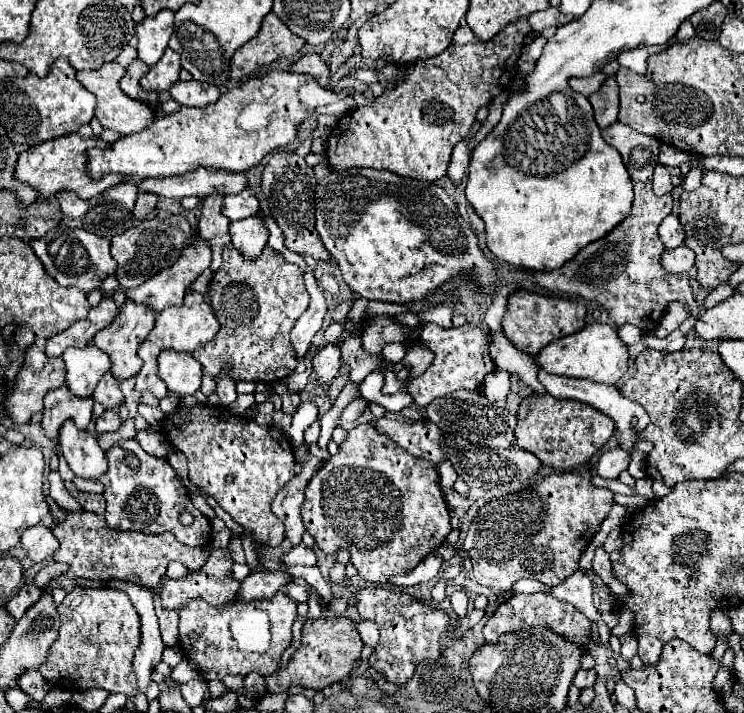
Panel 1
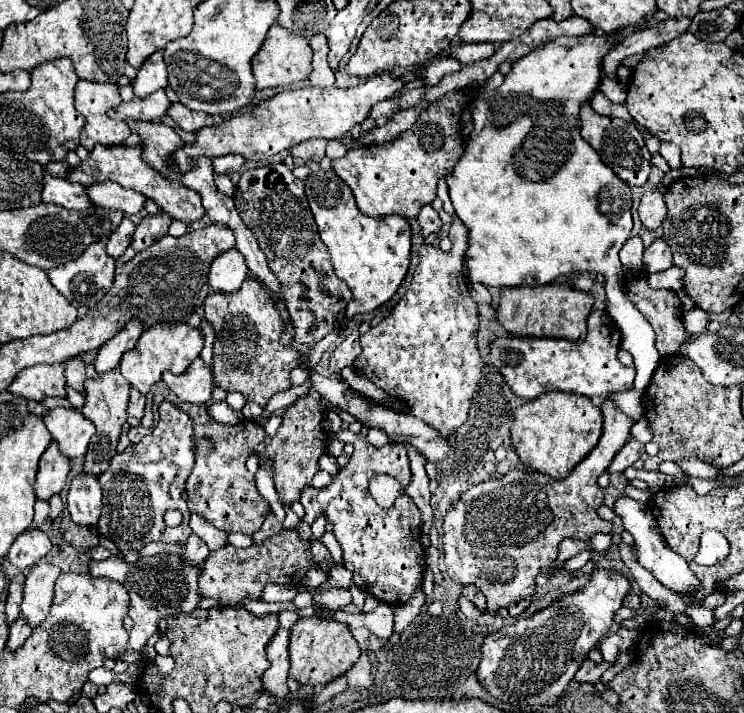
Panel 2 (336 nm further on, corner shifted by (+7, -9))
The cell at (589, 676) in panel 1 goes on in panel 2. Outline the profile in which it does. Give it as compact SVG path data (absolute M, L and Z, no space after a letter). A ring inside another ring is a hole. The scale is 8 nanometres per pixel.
M586 660L586 662L580 666L580 670L576 672L574 680L576 680L578 684L584 684L584 682L596 684L596 682L600 680L600 676L604 674L604 670L606 670L606 668L608 668L608 664L606 664L606 662L602 662L602 664L594 664L592 660Z

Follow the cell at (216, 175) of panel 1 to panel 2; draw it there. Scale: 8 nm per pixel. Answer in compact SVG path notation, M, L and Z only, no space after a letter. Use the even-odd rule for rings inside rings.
M102 182L88 188L90 200L106 210L120 210L124 214L138 214L144 210L146 198L134 190L126 190L114 182Z

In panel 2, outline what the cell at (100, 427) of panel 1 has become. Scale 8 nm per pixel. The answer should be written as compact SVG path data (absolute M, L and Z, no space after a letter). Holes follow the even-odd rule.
M130 388L130 402L128 402L128 416L134 416L134 418L142 418L144 416L144 396Z

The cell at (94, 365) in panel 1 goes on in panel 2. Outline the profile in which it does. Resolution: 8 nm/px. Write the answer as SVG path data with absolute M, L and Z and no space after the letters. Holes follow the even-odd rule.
M58 406L44 414L44 424L52 438L58 442L62 454L76 458L86 454L88 442L94 436L94 424L76 408Z

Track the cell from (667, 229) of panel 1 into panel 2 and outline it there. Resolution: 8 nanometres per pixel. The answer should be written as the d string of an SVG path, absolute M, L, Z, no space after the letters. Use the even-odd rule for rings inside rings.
M660 238L660 240L654 240L646 250L644 250L644 266L646 270L652 274L652 272L660 272L660 270L666 270L672 266L672 252L670 252L670 246L666 246L666 242Z

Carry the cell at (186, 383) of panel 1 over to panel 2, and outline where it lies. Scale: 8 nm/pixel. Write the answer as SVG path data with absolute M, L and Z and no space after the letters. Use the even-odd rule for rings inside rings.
M196 358L192 366L188 366L188 370L182 374L164 372L162 380L182 402L190 404L206 404L214 388L212 370L202 362L202 358Z

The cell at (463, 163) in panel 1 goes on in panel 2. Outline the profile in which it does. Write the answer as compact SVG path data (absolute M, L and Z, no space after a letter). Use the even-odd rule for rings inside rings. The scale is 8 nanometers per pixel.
M432 204L422 206L422 210L420 210L420 214L418 214L418 222L420 222L420 226L422 226L422 236L430 236L430 234L438 232L440 226L442 226L440 216L438 216L438 212L432 208Z

